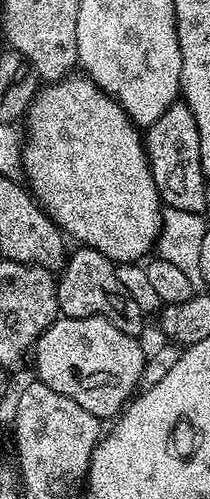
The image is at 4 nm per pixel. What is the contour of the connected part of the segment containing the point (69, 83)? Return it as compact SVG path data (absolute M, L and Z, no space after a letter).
M69 74L65 76L63 80L45 83L43 87L37 91L36 96L32 99L31 106L28 107L26 125L27 124L28 132L26 128L26 139L22 144L22 172L23 175L28 175L26 184L36 203L47 212L51 220L53 220L61 232L64 233L65 237L72 239L73 236L73 238L77 240L75 242L77 245L98 250L106 259L112 261L115 265L135 264L143 261L145 257L155 249L156 240L160 237L162 201L158 190L154 186L154 174L150 170L148 153L144 151L141 129L132 123L130 117L122 110L120 103L112 99L112 97L107 96L107 94L104 93L93 80L88 79L87 76L83 74Z

